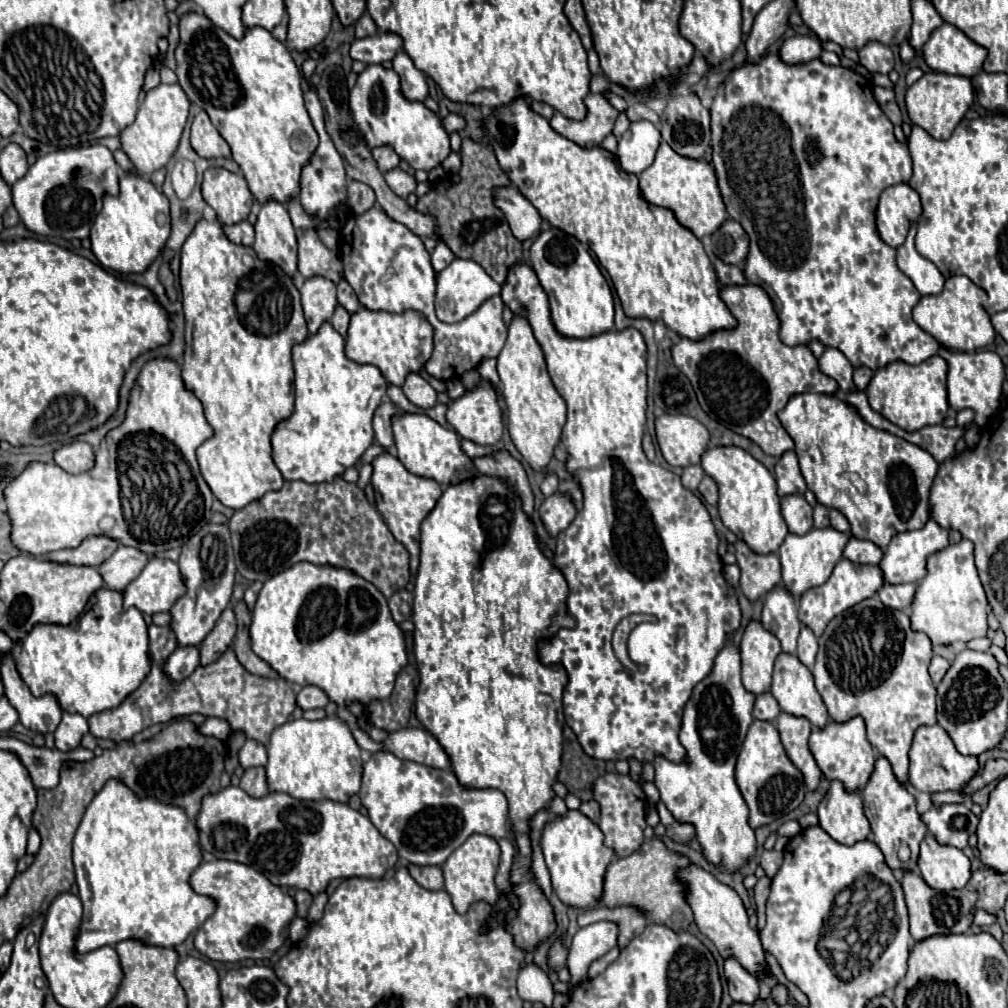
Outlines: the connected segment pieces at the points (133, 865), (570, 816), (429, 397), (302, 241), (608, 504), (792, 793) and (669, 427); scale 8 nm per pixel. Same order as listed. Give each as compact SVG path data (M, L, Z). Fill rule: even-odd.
M111 778L97 794L95 798L91 800L91 804L87 806L85 814L83 814L83 820L77 828L77 834L75 834L75 840L73 840L73 864L75 864L75 872L77 872L77 886L79 886L79 898L83 902L83 922L81 922L81 930L79 930L79 936L77 936L77 952L85 954L85 952L91 952L95 948L101 948L105 944L111 944L115 946L117 942L121 940L127 940L127 938L139 938L147 944L155 944L155 946L167 946L167 948L173 948L177 944L181 944L193 930L197 930L213 912L215 912L215 900L211 896L201 896L197 894L191 884L189 884L189 878L193 874L193 870L199 866L201 862L201 846L199 846L199 830L197 830L197 824L193 820L187 818L185 810L179 808L179 806L173 806L173 804L163 804L151 796L145 796L145 798L137 798L135 792L131 788L127 788L123 784L123 780L119 778Z
M567 810L563 816L553 816L545 824L541 836L541 848L545 864L551 872L553 890L557 892L561 902L575 908L595 906L601 896L605 868L615 858L613 850L603 844L601 828L579 810Z
M409 372L403 384L403 394L419 408L431 408L437 404L437 392L435 388L423 380L417 372Z
M315 228L299 230L297 244L299 244L297 270L303 274L303 278L309 278L309 276L325 276L325 278L329 278L333 282L337 282L337 280L343 278L341 256L337 252L331 252L319 240Z
M517 262L509 268L507 280L501 286L501 298L505 302L505 306L511 308L511 312L515 316L525 318L531 324L531 330L545 354L545 362L547 362L547 370L549 376L557 388L557 392L563 396L563 400L567 402L567 424L563 426L563 436L561 436L561 444L567 448L569 452L569 460L567 460L567 468L569 472L575 472L581 488L583 488L583 510L577 512L575 520L569 524L567 530L563 530L557 536L557 552L555 552L555 566L561 568L561 572L565 574L565 580L569 584L569 594L565 600L567 606L567 614L573 616L575 620L575 628L561 628L557 630L551 638L541 638L539 640L539 652L543 652L543 662L545 664L561 664L569 676L569 682L563 690L563 712L565 712L565 720L571 726L571 730L575 732L577 740L581 742L581 746L585 748L585 752L589 752L589 756L597 756L603 760L621 760L621 758L639 758L639 762L647 760L653 762L655 754L663 754L667 760L673 762L681 762L685 758L685 748L681 746L681 742L677 740L677 732L681 730L681 712L685 702L689 700L689 692L693 690L693 686L697 682L701 682L713 668L713 656L717 656L717 652L725 646L727 638L739 628L739 620L741 620L741 610L737 604L737 596L735 590L725 582L723 578L723 570L721 570L721 560L717 556L717 534L715 534L715 526L707 514L707 508L703 506L703 502L689 492L687 488L683 488L681 480L677 474L661 468L659 464L653 464L645 458L643 448L641 448L641 438L645 432L646 411L647 411L647 347L643 336L635 330L635 328L623 328L623 330L609 330L597 336L589 336L589 338L567 338L561 336L555 330L555 324L551 320L551 312L549 312L549 300L547 294L535 274L535 270L527 264L527 262ZM631 614L653 614L657 620L661 622L669 622L671 628L671 648L667 650L667 654L663 654L663 658L659 660L659 666L653 664L649 666L645 672L629 672L615 656L613 648L611 648L611 634L615 630L615 626L621 622L621 618L631 616Z
M753 720L737 758L737 786L749 806L749 826L759 828L793 812L805 798L805 782L799 768L789 760L773 722Z
M663 414L655 418L655 432L661 454L671 466L685 468L699 464L709 444L707 428L685 414Z

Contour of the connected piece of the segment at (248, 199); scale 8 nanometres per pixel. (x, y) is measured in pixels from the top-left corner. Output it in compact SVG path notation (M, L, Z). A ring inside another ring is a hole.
M207 168L201 184L203 200L217 212L221 224L245 220L253 206L253 194L241 174L225 168Z

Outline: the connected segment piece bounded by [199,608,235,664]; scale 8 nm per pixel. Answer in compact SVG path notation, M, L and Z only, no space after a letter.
M225 608L221 618L217 620L215 628L207 634L207 638L201 642L201 664L211 664L221 656L233 642L235 636L235 614L231 608Z

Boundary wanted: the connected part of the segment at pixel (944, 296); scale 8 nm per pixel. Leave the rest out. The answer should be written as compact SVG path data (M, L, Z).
M951 276L945 282L945 288L937 296L923 296L913 308L913 320L931 334L941 346L959 352L973 352L989 346L995 340L995 330L991 326L989 314L983 308L987 294L983 288L973 284L967 276Z

